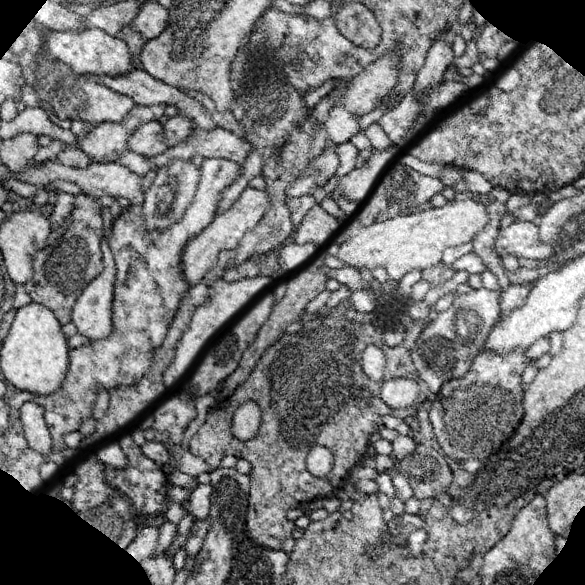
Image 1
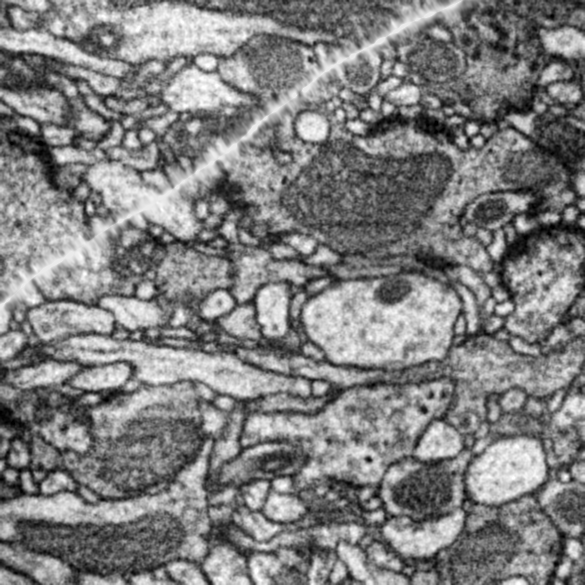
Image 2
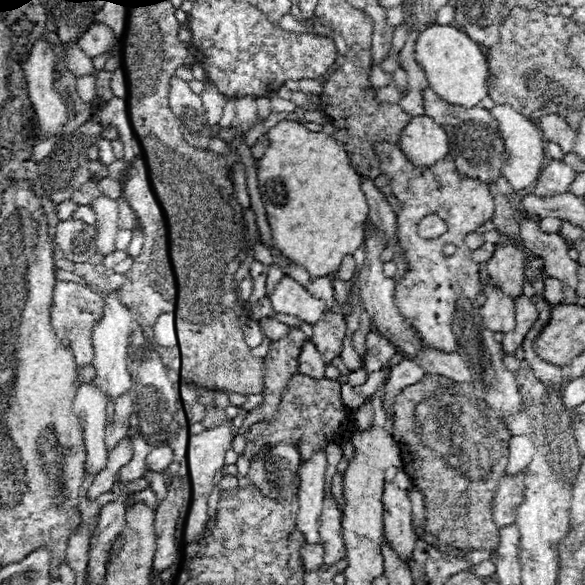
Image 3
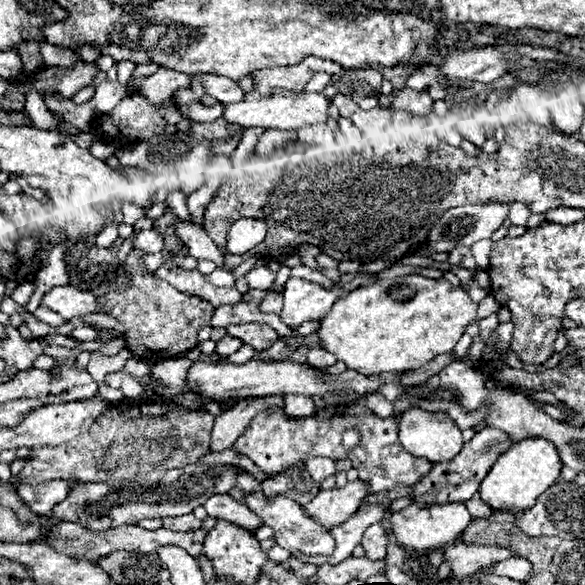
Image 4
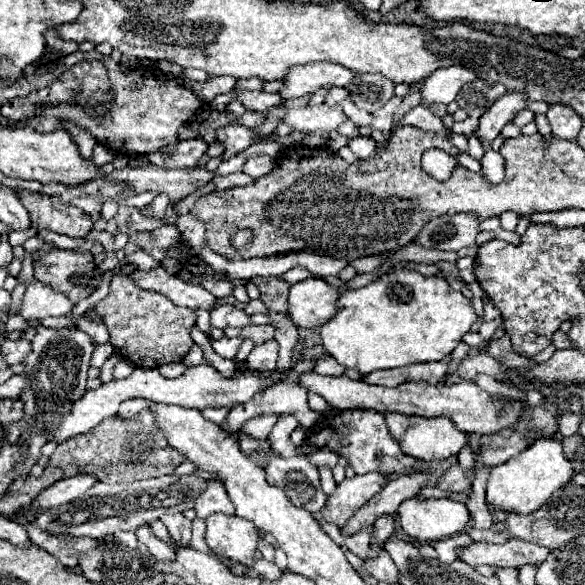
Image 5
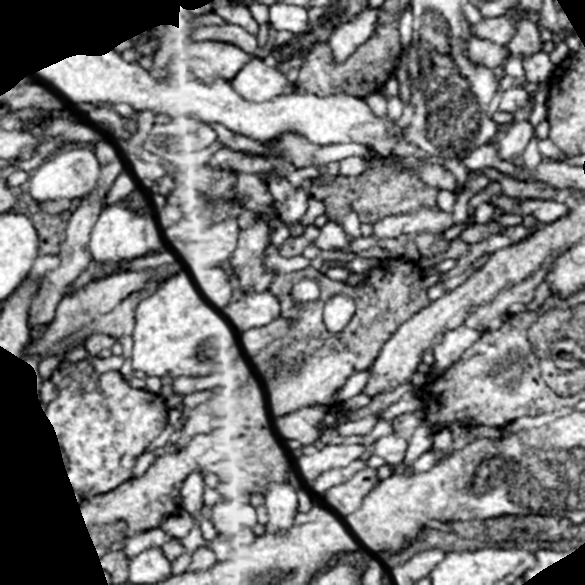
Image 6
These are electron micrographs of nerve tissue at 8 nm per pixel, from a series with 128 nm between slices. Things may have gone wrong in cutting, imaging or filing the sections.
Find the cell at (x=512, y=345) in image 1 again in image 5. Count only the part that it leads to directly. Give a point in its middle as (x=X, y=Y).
(x=308, y=119)

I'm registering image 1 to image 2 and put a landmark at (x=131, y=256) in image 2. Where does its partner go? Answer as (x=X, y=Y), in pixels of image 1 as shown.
(x=410, y=172)

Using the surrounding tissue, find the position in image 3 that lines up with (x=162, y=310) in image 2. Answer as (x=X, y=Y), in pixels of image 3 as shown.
(x=316, y=425)

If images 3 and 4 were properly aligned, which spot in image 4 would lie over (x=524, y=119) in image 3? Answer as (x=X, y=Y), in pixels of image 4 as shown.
(x=451, y=540)

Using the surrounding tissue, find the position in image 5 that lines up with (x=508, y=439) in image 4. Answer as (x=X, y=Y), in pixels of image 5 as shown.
(x=503, y=440)

